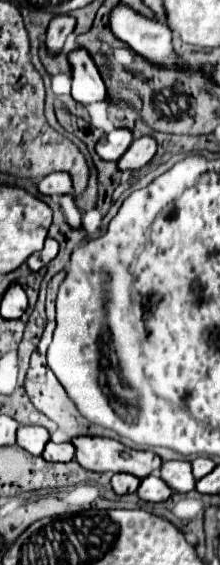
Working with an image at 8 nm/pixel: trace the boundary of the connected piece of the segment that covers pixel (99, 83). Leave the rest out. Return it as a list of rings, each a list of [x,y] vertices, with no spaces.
[[[74,47],[68,53],[70,71],[72,71],[72,97],[80,105],[106,101],[104,81],[84,47]]]

